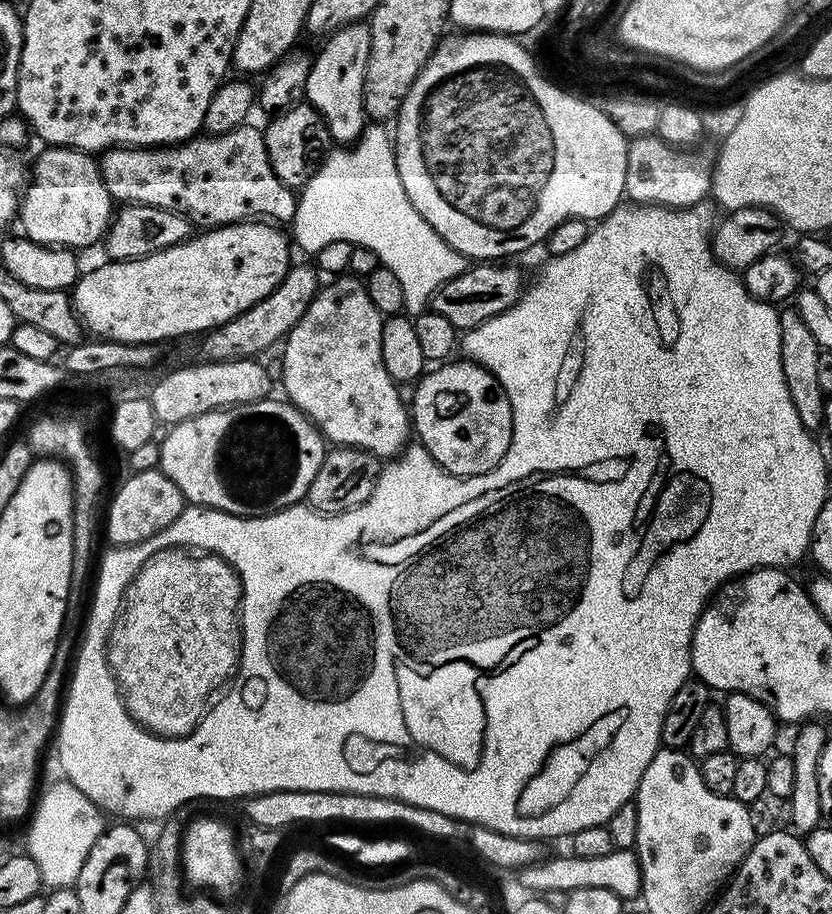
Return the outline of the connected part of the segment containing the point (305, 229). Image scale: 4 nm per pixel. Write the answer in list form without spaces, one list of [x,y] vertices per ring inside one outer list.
[[[369,123],[351,146],[337,147],[337,152],[332,150],[325,155],[314,178],[310,178],[308,185],[299,193],[296,213],[290,222],[290,236],[295,247],[297,244],[302,251],[310,254],[317,254],[335,240],[345,240],[355,247],[374,250],[381,265],[394,270],[398,282],[402,282],[405,309],[409,313],[419,314],[429,307],[432,296],[444,284],[465,272],[466,258],[448,245],[434,230],[434,226],[430,226],[430,222],[418,214],[418,210],[414,210],[398,174],[393,137],[389,129],[387,132],[384,128],[387,127],[383,123]]]

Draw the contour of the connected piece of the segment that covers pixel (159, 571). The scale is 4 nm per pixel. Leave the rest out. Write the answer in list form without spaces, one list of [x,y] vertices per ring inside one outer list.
[[[167,548],[156,552],[154,558],[147,560],[138,570],[138,574],[132,579],[131,586],[124,594],[124,603],[120,615],[116,618],[112,633],[108,635],[108,664],[112,667],[113,676],[116,677],[116,687],[124,698],[128,715],[135,718],[137,724],[165,738],[188,736],[200,725],[214,698],[221,695],[222,689],[235,677],[236,669],[240,667],[242,643],[240,639],[240,593],[240,575],[225,560],[211,554],[193,554],[188,550]]]

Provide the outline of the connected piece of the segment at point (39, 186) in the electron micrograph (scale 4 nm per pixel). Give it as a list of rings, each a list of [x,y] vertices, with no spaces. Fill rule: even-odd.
[[[48,146],[43,150],[45,152],[37,158],[36,165],[30,168],[30,179],[22,192],[18,224],[24,227],[23,235],[48,248],[81,250],[91,244],[99,245],[114,215],[114,201],[100,177],[99,163],[89,153],[80,152],[77,148]]]

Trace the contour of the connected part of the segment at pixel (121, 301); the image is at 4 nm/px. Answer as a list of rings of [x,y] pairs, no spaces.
[[[272,222],[227,224],[193,234],[179,244],[137,260],[104,262],[101,268],[85,271],[77,279],[70,292],[72,307],[93,337],[117,344],[160,344],[179,336],[192,336],[195,332],[207,334],[262,302],[284,281],[290,267],[290,240],[276,228],[279,227]]]

